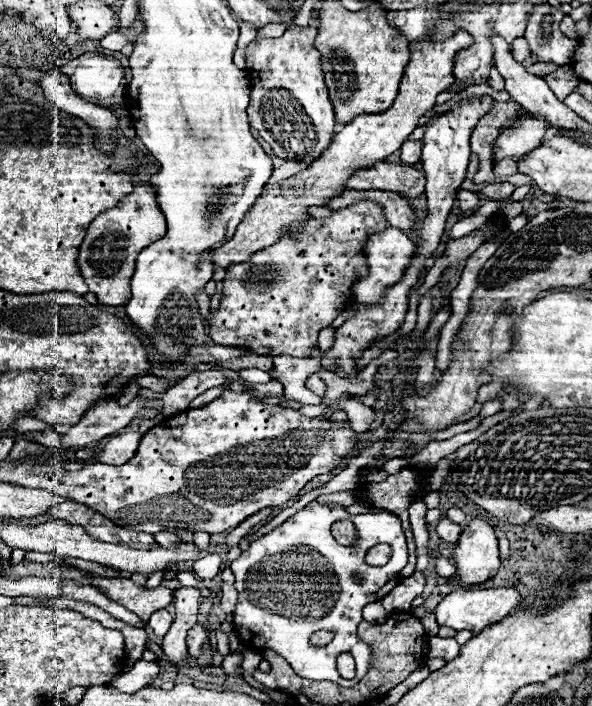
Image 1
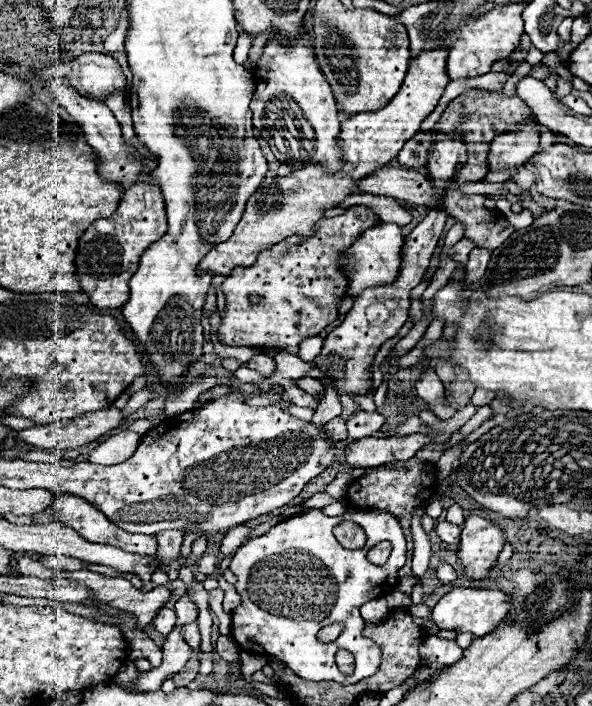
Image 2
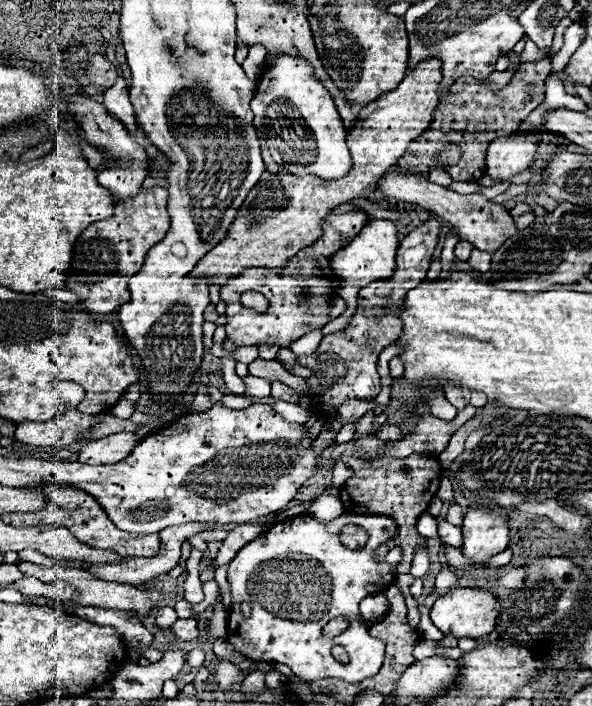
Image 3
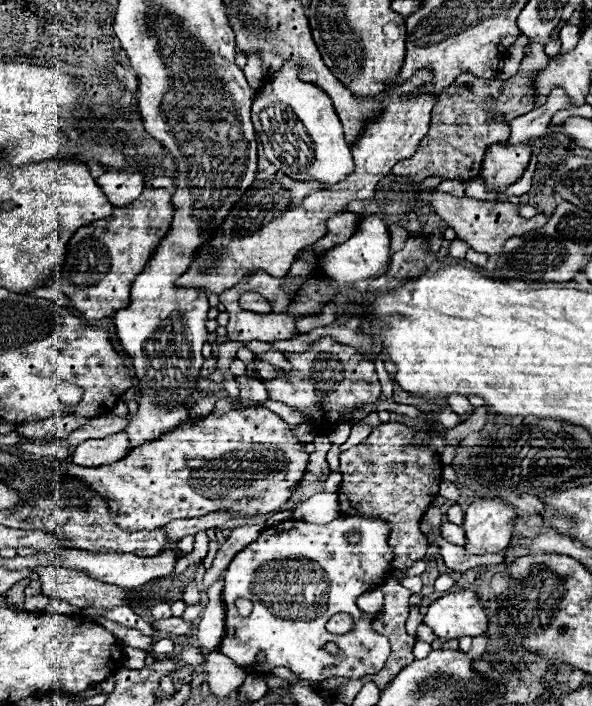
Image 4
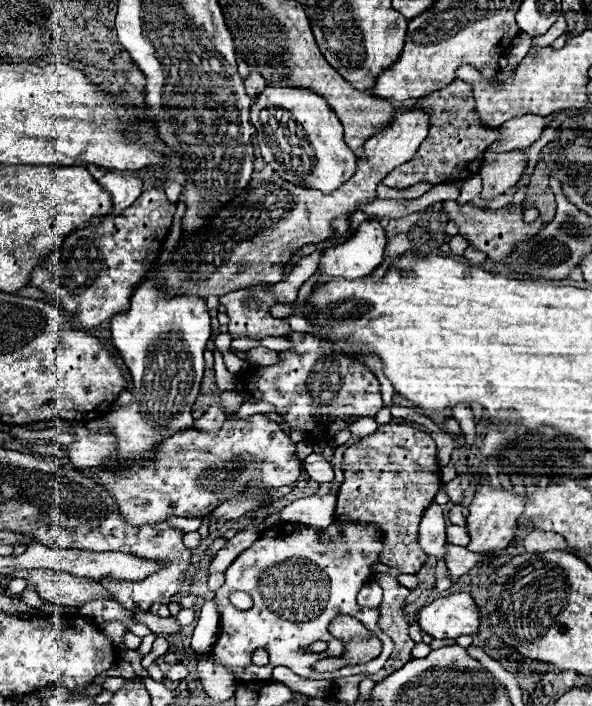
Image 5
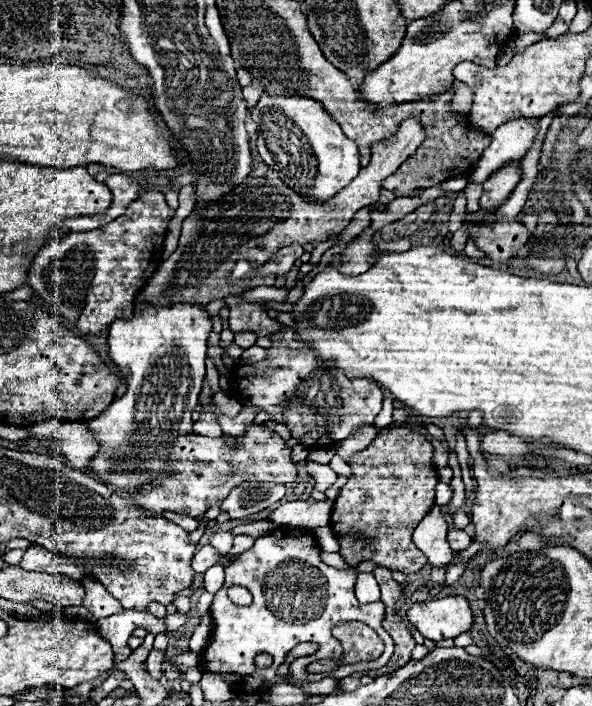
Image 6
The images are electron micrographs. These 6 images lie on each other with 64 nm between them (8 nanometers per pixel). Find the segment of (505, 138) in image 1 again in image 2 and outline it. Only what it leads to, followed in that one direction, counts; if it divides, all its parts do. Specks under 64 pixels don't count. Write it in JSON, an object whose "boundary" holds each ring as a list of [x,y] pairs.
{"boundary":[[[524,122],[520,128],[506,132],[504,136],[496,136],[488,152],[490,170],[522,168],[540,150],[540,134],[542,128],[538,128],[534,122]]]}

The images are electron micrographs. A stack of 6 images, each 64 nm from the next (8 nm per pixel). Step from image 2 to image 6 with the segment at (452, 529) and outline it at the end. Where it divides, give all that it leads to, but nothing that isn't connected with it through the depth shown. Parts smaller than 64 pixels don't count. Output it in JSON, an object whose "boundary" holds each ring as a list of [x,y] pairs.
{"boundary":[[[452,528],[452,530],[448,532],[448,544],[450,544],[450,548],[452,548],[454,552],[462,552],[462,550],[466,550],[466,548],[472,544],[472,536],[470,536],[466,530],[456,530],[456,528]]]}

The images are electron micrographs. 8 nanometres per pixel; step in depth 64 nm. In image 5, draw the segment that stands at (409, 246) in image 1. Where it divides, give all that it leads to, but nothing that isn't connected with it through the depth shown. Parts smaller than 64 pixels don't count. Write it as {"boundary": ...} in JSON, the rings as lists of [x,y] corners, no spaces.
{"boundary":[[[376,218],[366,220],[358,232],[344,244],[324,250],[320,268],[328,276],[344,276],[354,280],[376,270],[384,260],[386,234]]]}

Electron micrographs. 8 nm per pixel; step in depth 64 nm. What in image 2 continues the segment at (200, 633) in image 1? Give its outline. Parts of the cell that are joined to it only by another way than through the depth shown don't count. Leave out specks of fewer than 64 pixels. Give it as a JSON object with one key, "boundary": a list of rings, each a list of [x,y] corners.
{"boundary":[[[192,622],[192,624],[184,624],[180,632],[182,632],[186,644],[188,644],[190,648],[198,650],[198,646],[200,646],[200,632],[198,632],[198,624],[196,624],[196,622]]]}

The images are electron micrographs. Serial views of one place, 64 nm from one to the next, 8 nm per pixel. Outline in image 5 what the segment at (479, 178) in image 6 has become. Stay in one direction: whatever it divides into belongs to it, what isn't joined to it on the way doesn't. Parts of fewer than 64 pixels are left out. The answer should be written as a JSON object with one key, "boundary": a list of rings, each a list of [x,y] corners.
{"boundary":[[[516,116],[498,128],[500,136],[488,148],[488,152],[494,152],[494,154],[508,154],[516,150],[524,152],[530,148],[532,142],[540,138],[542,130],[544,130],[542,116]]]}

